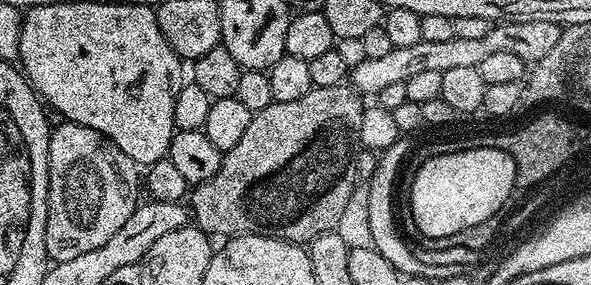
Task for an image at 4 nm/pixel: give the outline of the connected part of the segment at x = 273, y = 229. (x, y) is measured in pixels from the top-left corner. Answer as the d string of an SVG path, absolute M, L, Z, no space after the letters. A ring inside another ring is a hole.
M346 83L338 84L337 86L325 86L324 88L311 88L309 94L305 94L302 98L297 98L294 102L275 102L269 106L265 106L265 110L254 113L249 122L249 130L245 130L245 135L241 137L241 142L237 142L237 146L233 146L233 150L223 153L223 161L221 166L217 170L217 174L213 174L213 178L209 178L209 182L204 184L194 185L189 192L189 212L193 217L194 227L200 228L202 232L210 234L212 237L218 238L218 236L223 236L222 238L230 238L232 236L275 236L279 240L287 240L290 244L302 244L307 246L312 240L318 238L319 235L324 235L327 232L333 232L338 229L339 223L341 222L341 213L344 212L345 206L349 202L349 198L357 191L357 177L355 175L355 163L356 163L356 153L357 149L360 147L359 142L359 131L361 130L361 114L363 113L365 104L364 101L361 102L360 93L356 92L354 88L348 86Z

